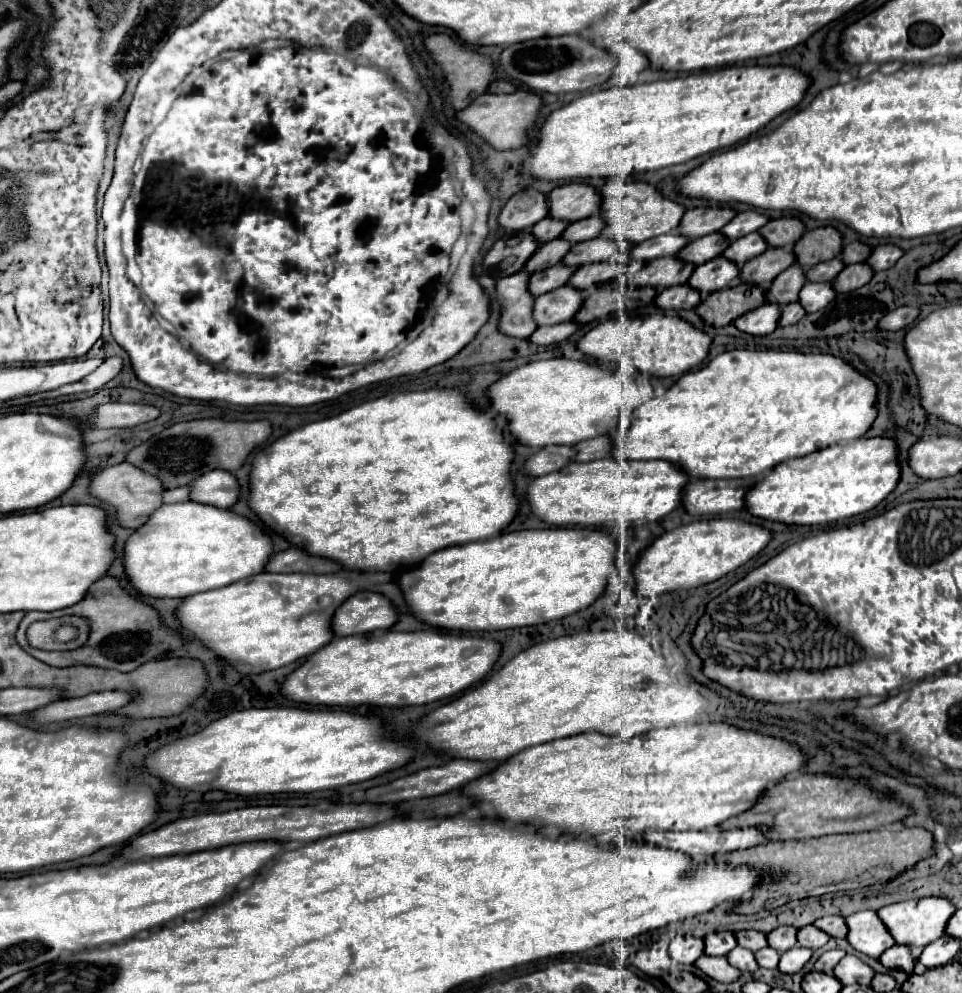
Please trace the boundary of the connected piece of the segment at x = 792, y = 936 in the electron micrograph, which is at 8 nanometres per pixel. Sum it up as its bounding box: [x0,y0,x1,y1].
[767,925,797,953]

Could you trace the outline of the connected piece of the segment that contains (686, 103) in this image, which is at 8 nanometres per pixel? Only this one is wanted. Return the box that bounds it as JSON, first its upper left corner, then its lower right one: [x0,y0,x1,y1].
[525,65,813,181]

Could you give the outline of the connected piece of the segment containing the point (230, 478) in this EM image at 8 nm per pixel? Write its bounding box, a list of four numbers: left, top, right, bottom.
[191,469,241,509]

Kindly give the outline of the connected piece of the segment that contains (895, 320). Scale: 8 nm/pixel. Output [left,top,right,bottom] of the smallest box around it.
[879,305,921,331]

